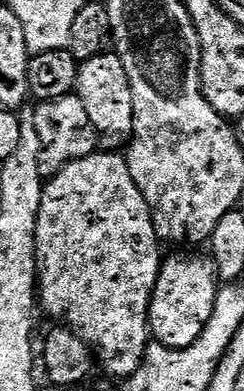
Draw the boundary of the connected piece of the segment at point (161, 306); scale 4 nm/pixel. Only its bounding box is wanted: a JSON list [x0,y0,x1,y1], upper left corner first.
[148,257,217,349]

